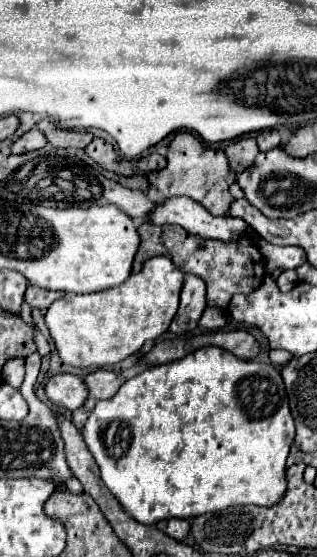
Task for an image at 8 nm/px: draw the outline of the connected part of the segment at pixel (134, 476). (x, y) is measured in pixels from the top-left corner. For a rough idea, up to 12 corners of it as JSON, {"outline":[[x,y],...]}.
{"outline":[[207,346],[83,426],[141,524],[275,506],[281,374]]}

